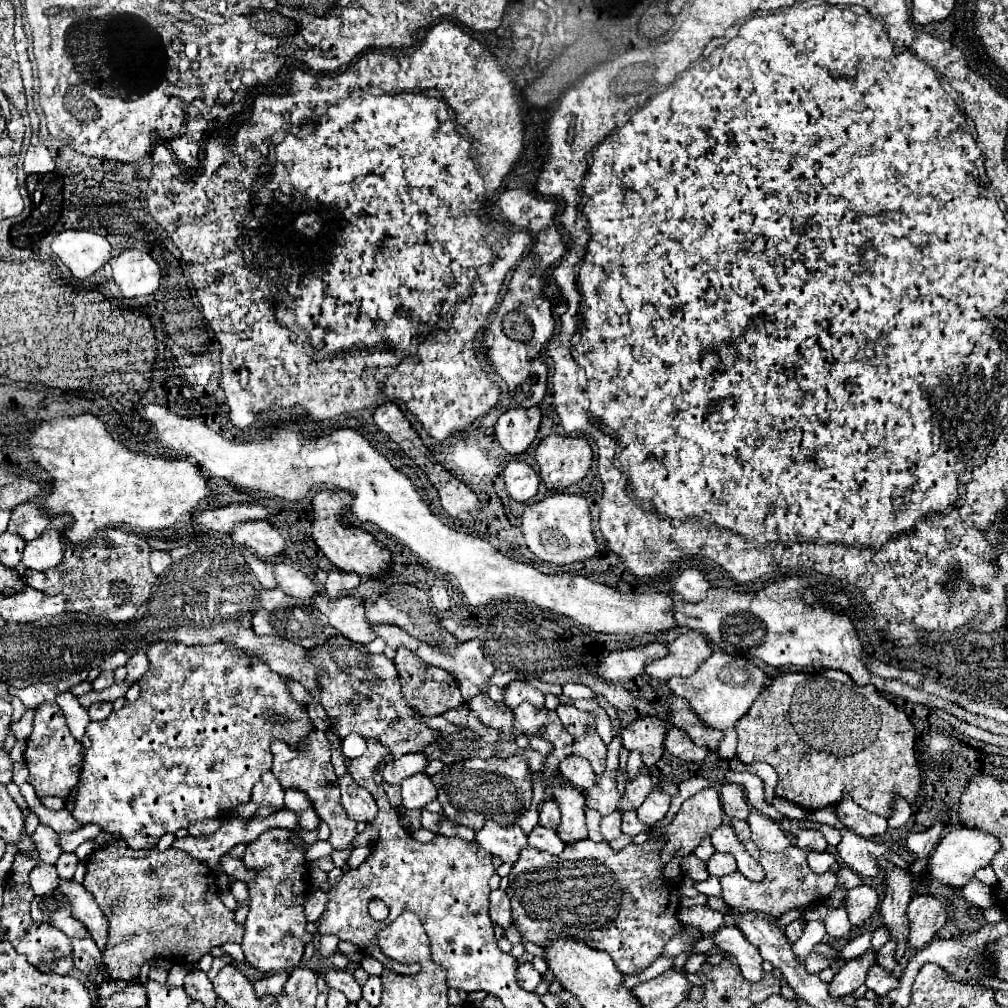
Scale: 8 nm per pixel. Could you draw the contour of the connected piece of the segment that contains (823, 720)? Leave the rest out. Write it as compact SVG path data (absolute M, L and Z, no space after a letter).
M823 670L823 672L817 672L817 674L805 674L805 672L787 672L787 674L781 674L777 678L771 680L769 686L763 688L763 692L759 694L759 698L753 702L753 706L749 708L749 712L739 718L735 722L735 728L737 728L737 734L739 734L739 744L737 744L737 756L741 762L745 764L751 764L751 762L767 762L775 768L777 776L779 776L779 782L777 782L777 788L775 788L775 794L779 798L785 798L805 810L821 810L825 806L837 806L845 796L855 800L863 810L867 812L873 812L873 814L879 814L879 816L885 816L889 818L893 814L893 804L895 804L895 796L901 796L903 800L907 800L909 804L913 804L921 792L921 772L919 772L919 764L917 764L917 758L915 758L915 728L911 724L911 720L907 718L907 714L903 710L899 710L897 706L893 706L891 702L887 702L875 686L855 686L853 680L843 674L841 670Z

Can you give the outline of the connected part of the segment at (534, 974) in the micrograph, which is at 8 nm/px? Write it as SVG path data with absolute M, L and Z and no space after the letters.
M525 962L525 964L519 964L517 966L517 982L523 990L527 992L533 992L537 988L537 984L541 982L541 974L533 968L531 962Z

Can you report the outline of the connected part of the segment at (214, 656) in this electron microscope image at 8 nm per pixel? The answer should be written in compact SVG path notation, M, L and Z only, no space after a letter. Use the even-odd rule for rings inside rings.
M157 642L157 644L153 644L149 648L147 656L149 656L151 664L149 664L149 670L145 672L145 676L139 680L141 698L135 700L135 702L127 702L121 710L113 710L107 720L103 720L103 722L89 722L89 726L87 726L87 736L91 738L91 748L85 752L85 762L83 762L83 770L81 770L77 802L75 802L75 810L71 812L73 818L83 822L83 824L91 822L91 824L101 826L105 832L121 834L121 838L133 850L155 848L163 834L177 832L179 828L187 828L189 824L197 822L197 820L211 820L211 818L221 818L221 816L231 814L231 810L235 806L251 800L251 790L253 790L255 782L261 778L261 774L265 770L271 768L269 744L273 740L285 740L287 744L295 746L297 742L303 740L303 736L307 736L307 732L313 730L313 724L309 722L305 706L293 700L293 696L289 694L289 690L285 686L285 678L275 674L275 672L271 672L263 664L263 660L259 660L255 656L247 656L241 650L231 648L229 644L185 646L185 644L177 644L177 642ZM265 710L275 710L279 716L291 716L291 722L287 722L287 724L269 724L263 718Z

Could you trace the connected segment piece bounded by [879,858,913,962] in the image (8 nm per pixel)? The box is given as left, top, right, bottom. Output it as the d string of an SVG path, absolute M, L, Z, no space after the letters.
M879 858L879 866L887 878L887 894L881 902L879 916L883 926L889 930L891 940L897 942L895 960L899 962L905 956L907 950L907 934L909 934L909 918L907 918L907 906L911 900L911 876L909 872L893 866L889 860Z

